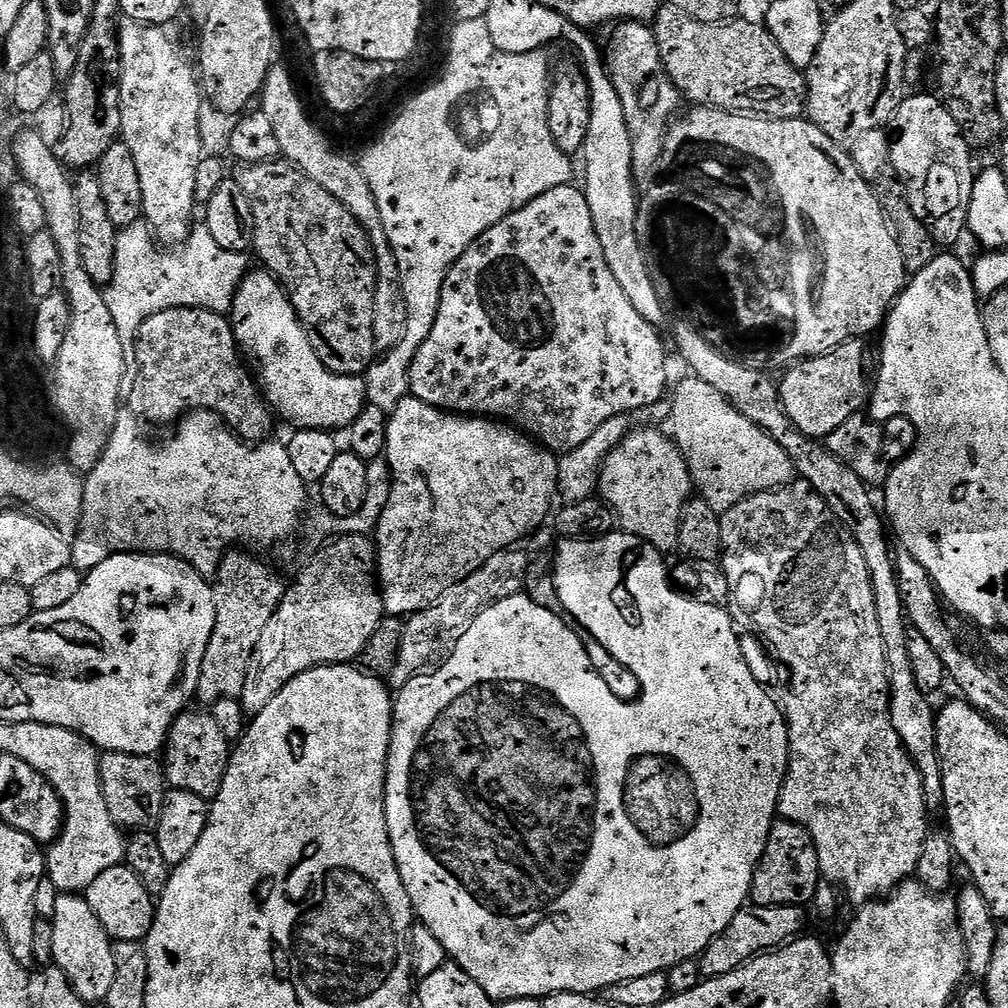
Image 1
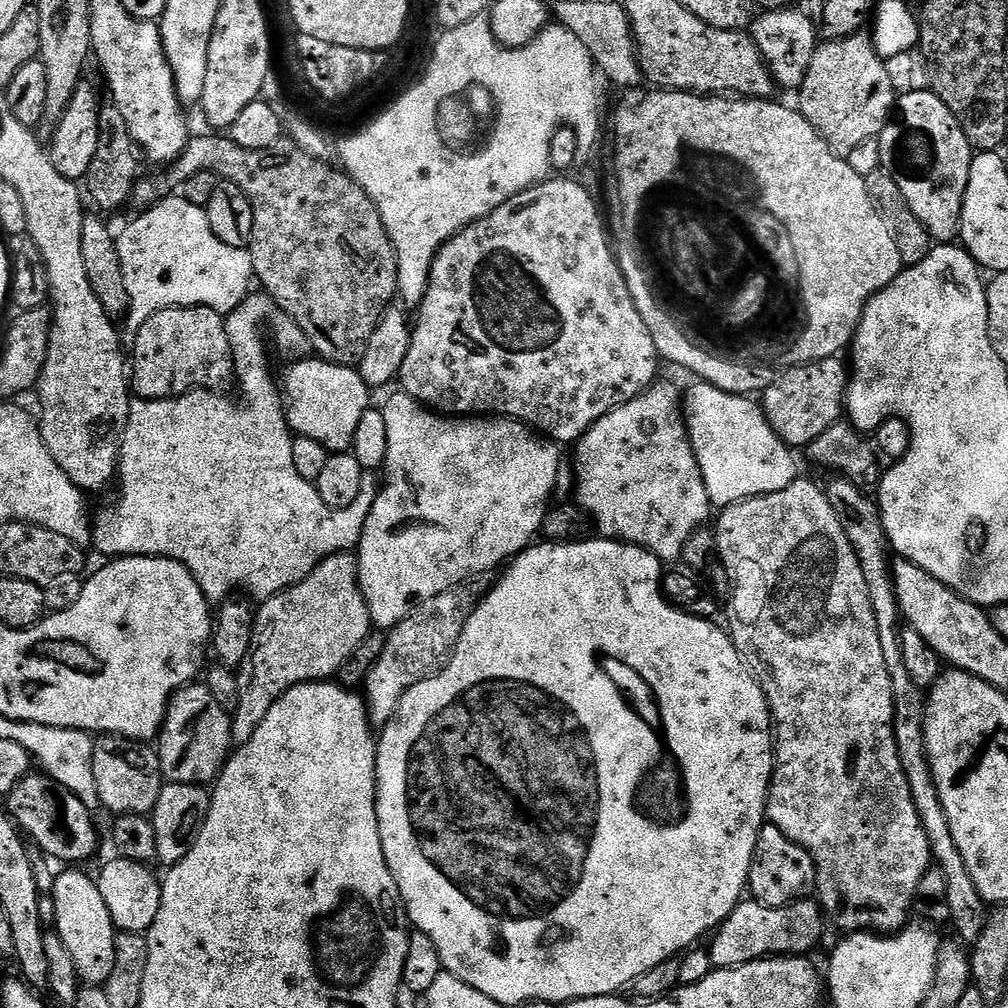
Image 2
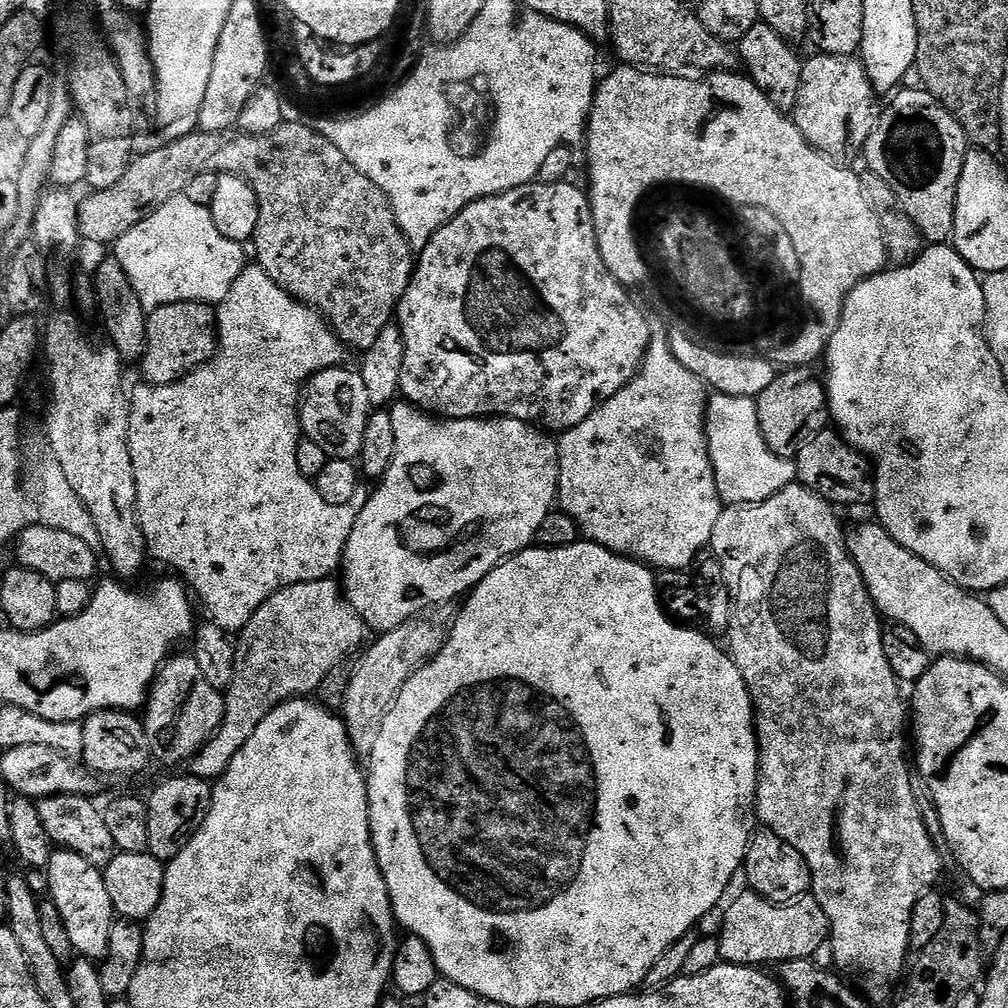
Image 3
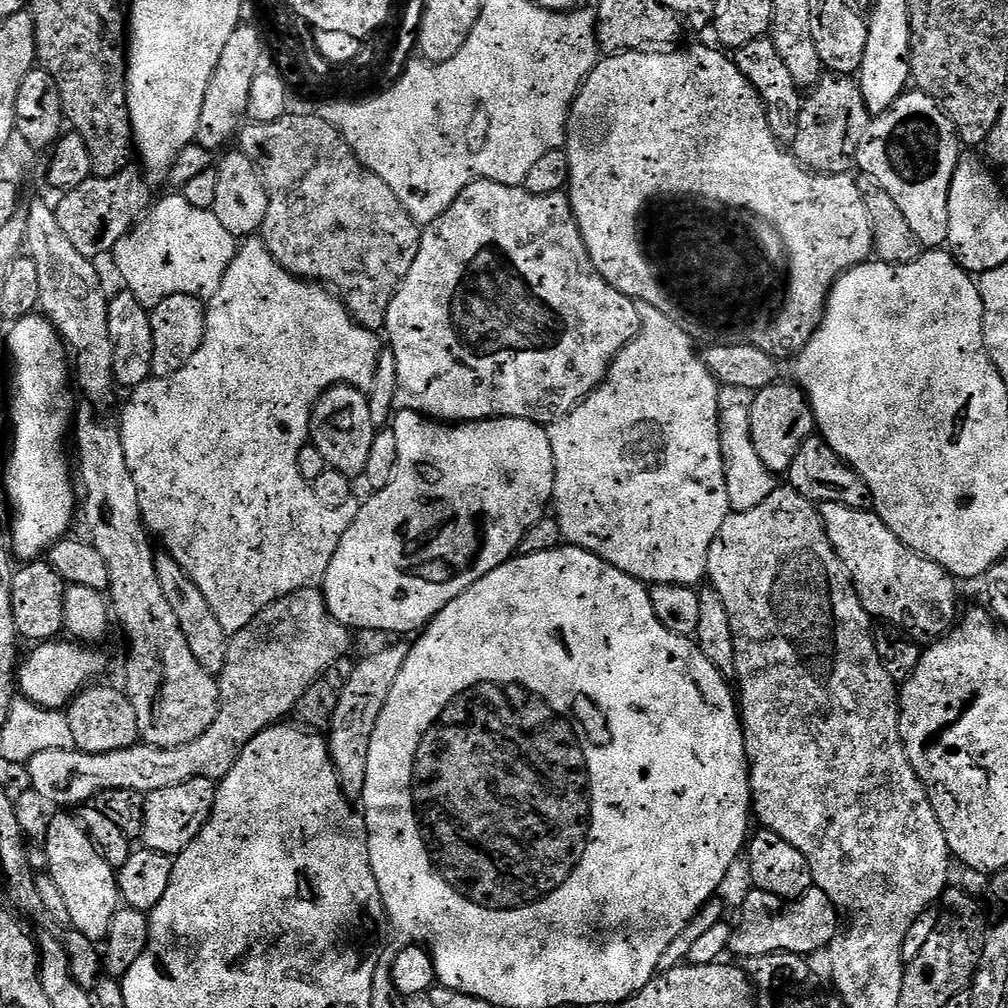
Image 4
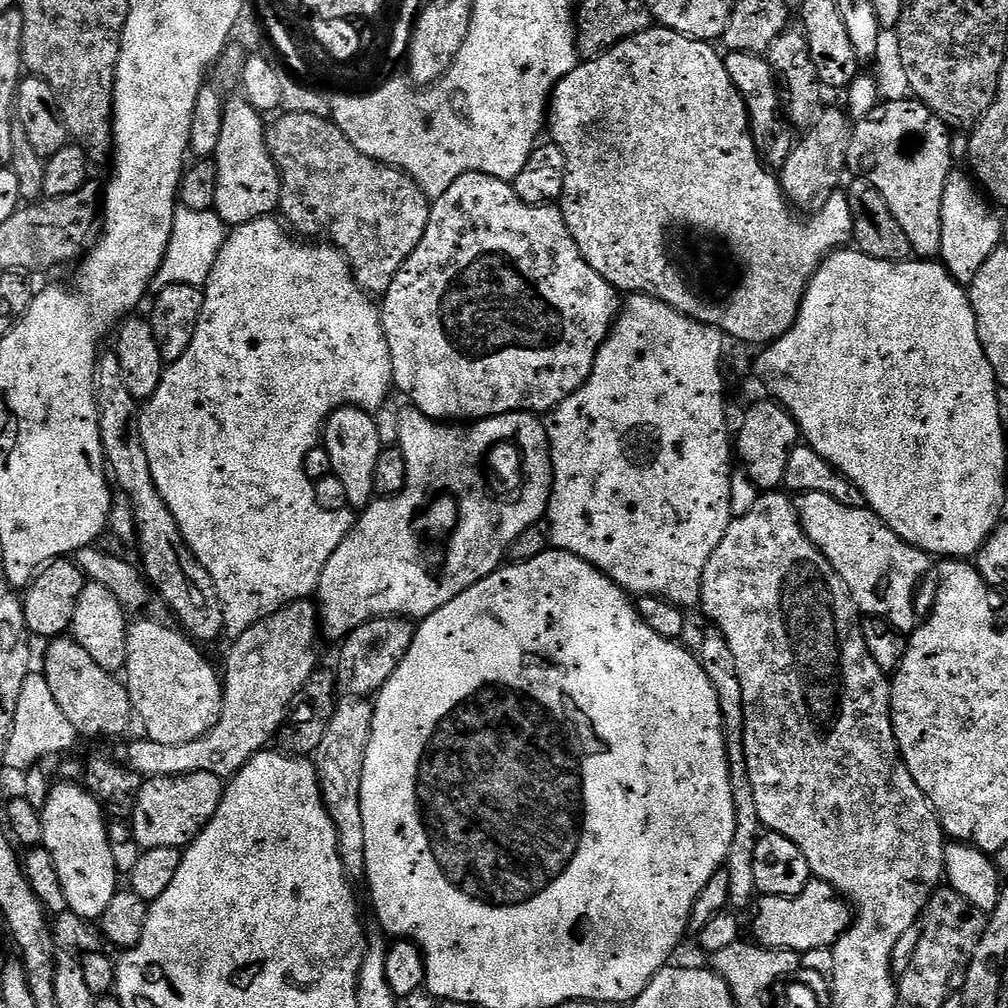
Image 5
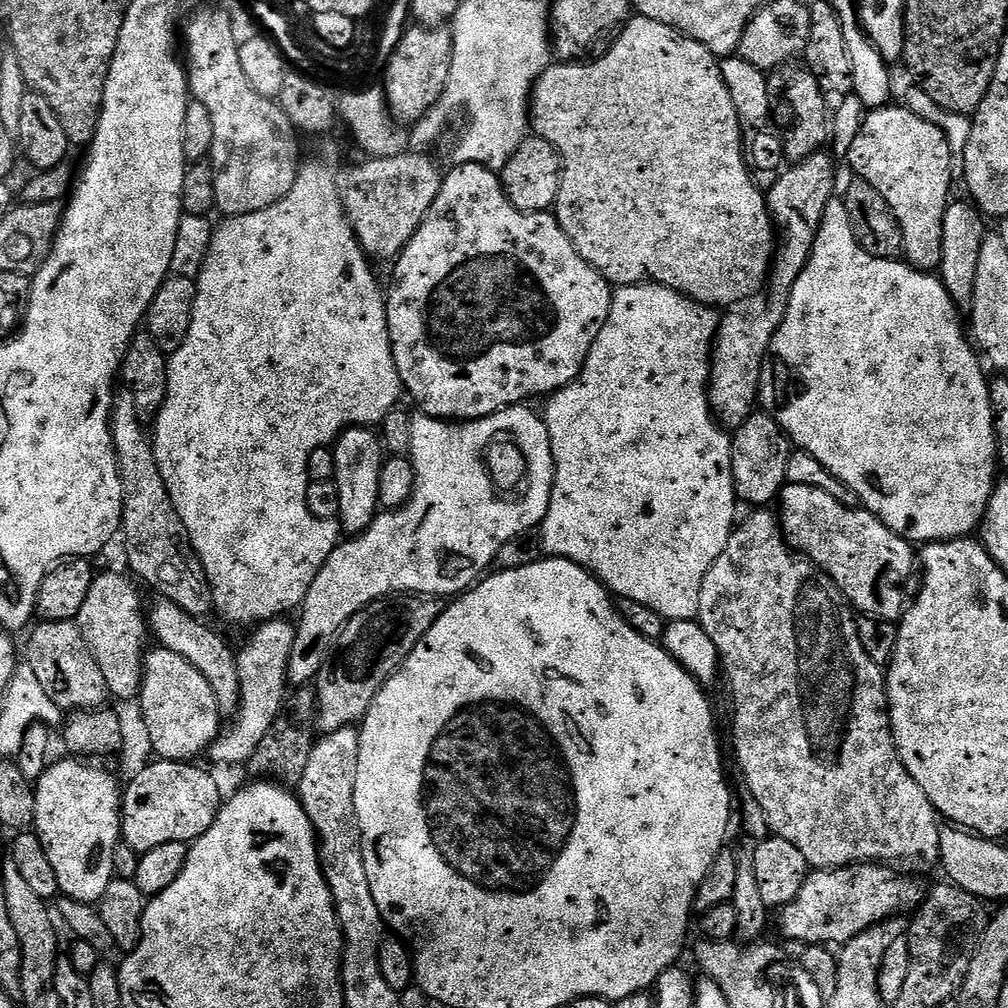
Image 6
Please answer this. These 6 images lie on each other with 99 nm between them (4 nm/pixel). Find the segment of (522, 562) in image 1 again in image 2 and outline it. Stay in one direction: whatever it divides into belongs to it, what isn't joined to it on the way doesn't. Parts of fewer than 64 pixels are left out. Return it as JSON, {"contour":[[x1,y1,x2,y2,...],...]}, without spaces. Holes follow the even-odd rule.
{"contour":[[488,574,463,580,433,600,423,601,402,623,387,633,382,654,362,685,364,703,368,706,368,723,373,729,383,730,395,718,402,698,418,682,444,671,462,638,469,614,488,595,493,583,493,577]]}

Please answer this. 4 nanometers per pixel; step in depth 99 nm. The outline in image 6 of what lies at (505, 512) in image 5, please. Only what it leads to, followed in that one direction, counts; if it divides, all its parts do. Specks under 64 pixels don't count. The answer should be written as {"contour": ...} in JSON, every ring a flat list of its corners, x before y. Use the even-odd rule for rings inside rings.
{"contour":[[531,407,503,408,481,420,467,422,449,422,423,414,411,417,412,496,400,508,381,511,365,532,337,544,322,570,318,570,318,578,314,578,306,594,296,624,294,650,290,650,288,663,289,685,308,686,315,681,322,666,328,663,336,639,347,626,348,619,366,606,401,594,425,598,459,597,495,565,496,556,506,542,539,529,550,506,556,471,544,421,528,408]]}

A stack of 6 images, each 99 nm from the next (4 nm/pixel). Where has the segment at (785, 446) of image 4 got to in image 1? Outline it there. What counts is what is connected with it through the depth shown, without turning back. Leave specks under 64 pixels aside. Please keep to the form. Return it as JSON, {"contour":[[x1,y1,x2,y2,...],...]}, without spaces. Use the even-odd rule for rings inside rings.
{"contour":[[848,340,842,346,838,346,826,354,812,356,808,360,792,364,783,373,785,376,779,377,778,387,782,406,786,410,790,422,794,422,794,426,798,426,798,430,802,430,802,434,823,441,830,434,834,434,834,430,838,430,838,426,842,426,842,422,846,422,846,418,861,411,869,403,870,376,864,373,864,348,862,345,860,340]]}

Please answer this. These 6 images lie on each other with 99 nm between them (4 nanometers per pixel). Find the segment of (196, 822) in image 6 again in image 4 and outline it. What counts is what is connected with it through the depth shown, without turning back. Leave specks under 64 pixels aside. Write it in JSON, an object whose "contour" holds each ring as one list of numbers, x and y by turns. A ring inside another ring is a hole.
{"contour":[[194,778,178,786,166,786,166,790,154,790,144,798,144,834,143,847,177,857,198,838,206,826,216,805,217,781,206,778]]}

